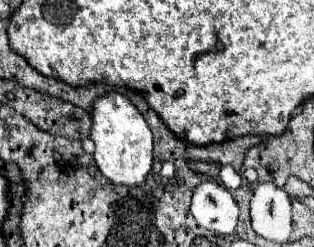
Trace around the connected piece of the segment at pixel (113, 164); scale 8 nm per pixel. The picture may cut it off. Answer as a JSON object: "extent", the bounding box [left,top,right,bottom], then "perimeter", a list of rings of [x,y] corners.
{"extent":[90,93,152,187],"perimeter":[[[108,93],[94,103],[90,139],[96,145],[94,159],[104,177],[114,185],[140,187],[152,169],[152,133],[140,111],[120,93]]]}

